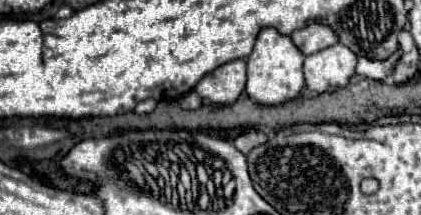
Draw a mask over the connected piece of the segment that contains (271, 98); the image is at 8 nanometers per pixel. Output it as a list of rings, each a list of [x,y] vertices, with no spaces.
[[[262,28],[256,38],[254,50],[248,56],[248,82],[246,82],[248,96],[264,106],[276,106],[296,98],[304,86],[302,74],[304,58],[306,56],[296,48],[290,36],[280,34],[276,28]]]

